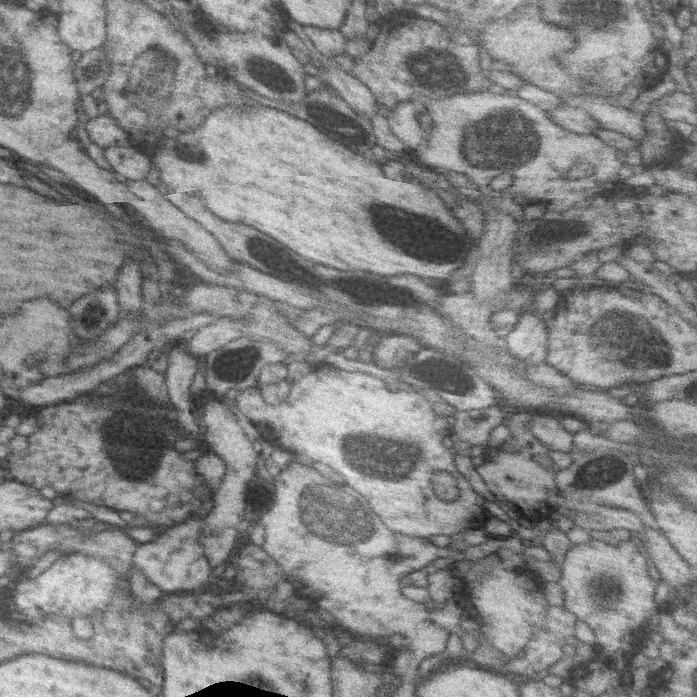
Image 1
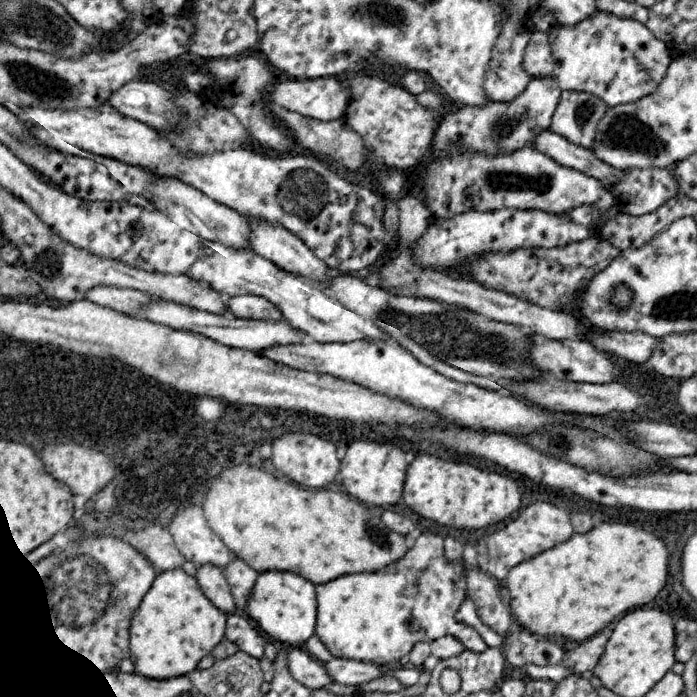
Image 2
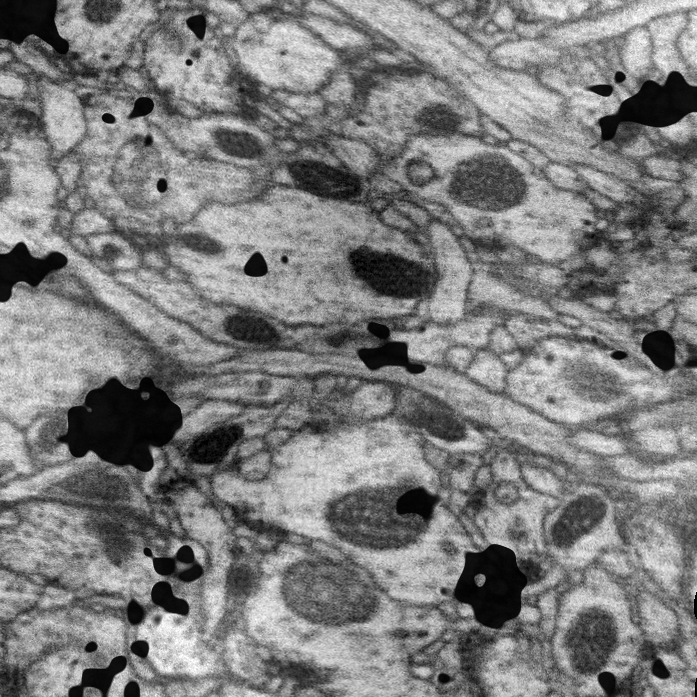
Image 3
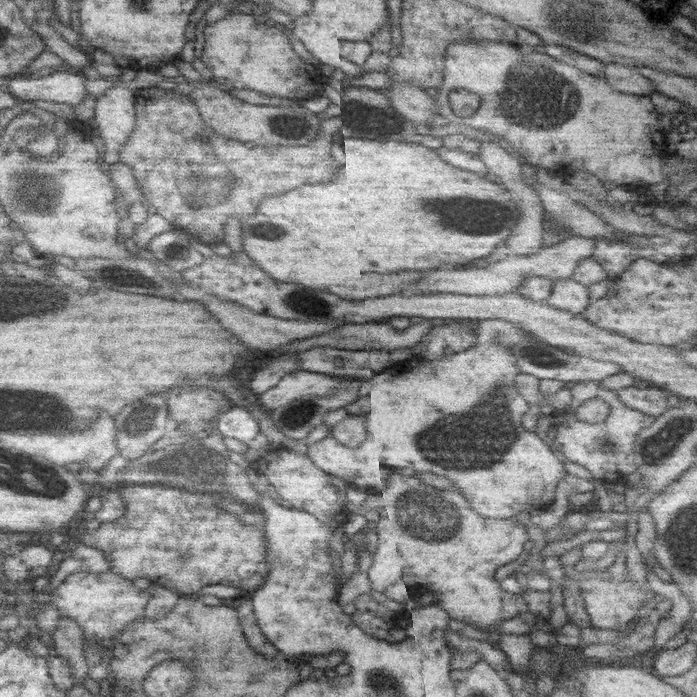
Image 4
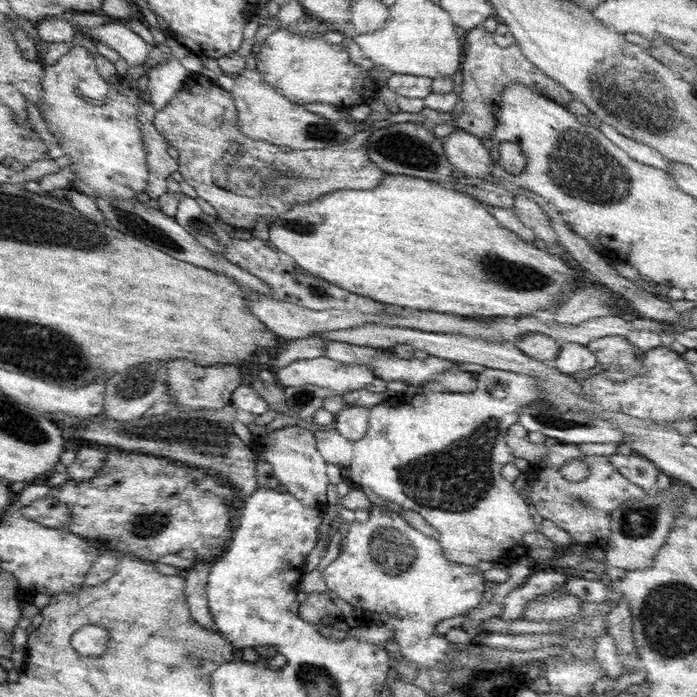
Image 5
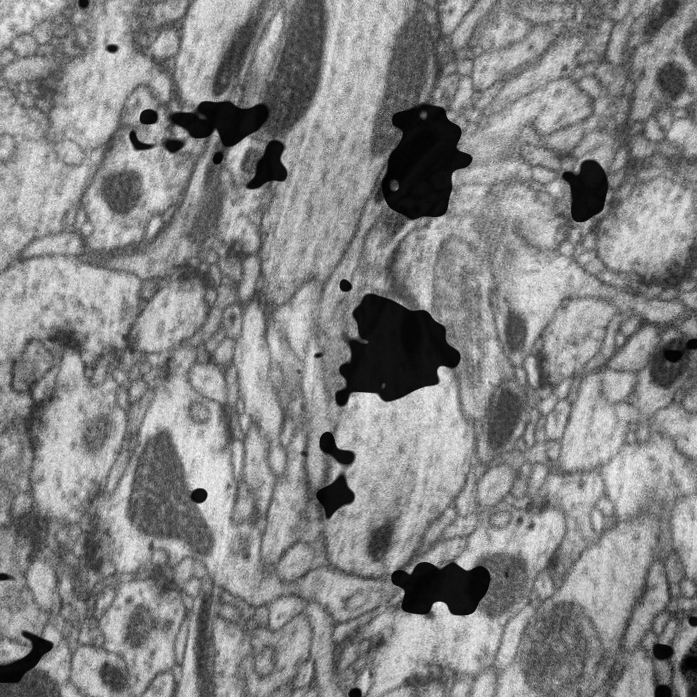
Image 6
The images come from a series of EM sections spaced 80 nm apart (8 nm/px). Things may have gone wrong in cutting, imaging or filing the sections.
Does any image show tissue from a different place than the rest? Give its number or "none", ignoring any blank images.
2

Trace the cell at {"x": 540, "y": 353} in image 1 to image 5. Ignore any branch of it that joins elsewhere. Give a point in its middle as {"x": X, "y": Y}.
{"x": 572, "y": 358}

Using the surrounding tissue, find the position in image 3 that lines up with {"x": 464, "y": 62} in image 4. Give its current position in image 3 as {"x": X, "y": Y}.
{"x": 428, "y": 140}

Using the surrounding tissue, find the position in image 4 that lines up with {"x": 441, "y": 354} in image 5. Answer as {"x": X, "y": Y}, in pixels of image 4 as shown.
{"x": 436, "y": 315}

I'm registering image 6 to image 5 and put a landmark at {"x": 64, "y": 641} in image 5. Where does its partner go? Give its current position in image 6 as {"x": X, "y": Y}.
{"x": 5, "y": 127}

